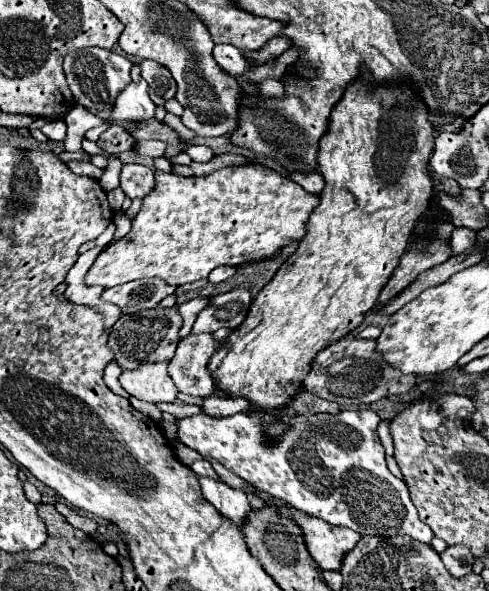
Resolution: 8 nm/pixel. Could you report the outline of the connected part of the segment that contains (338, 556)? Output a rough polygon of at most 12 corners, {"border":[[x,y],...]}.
{"border":[[280,508],[302,528],[322,570],[340,572],[360,534]]}

